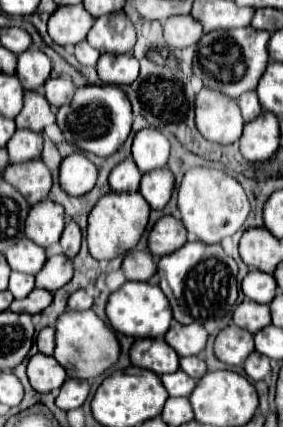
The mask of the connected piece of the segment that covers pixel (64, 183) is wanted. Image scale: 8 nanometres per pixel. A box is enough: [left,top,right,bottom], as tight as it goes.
[60,154,96,196]

